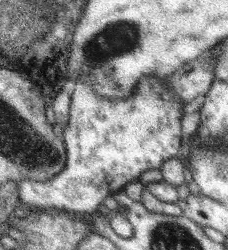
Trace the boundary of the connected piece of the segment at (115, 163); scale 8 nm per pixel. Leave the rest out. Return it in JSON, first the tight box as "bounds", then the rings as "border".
{"bounds":[17,79,181,215],"border":[[[145,79],[131,95],[123,99],[109,99],[100,95],[92,83],[75,82],[75,91],[70,96],[70,112],[67,125],[63,131],[65,147],[68,148],[68,165],[65,171],[53,176],[50,180],[25,180],[17,183],[19,202],[29,210],[56,210],[75,215],[90,215],[99,210],[106,197],[114,196],[128,183],[135,182],[137,177],[147,169],[160,169],[169,159],[177,157],[181,151],[181,99],[173,95],[172,85],[168,79]]]}

